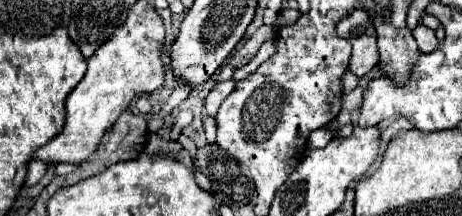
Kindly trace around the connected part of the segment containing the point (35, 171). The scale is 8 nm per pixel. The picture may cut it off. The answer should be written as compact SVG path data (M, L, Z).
M32 158L30 160L30 166L28 166L28 178L26 178L26 186L32 186L32 184L36 184L42 176L44 176L44 172L48 170L48 162L46 160L40 160L40 158Z

